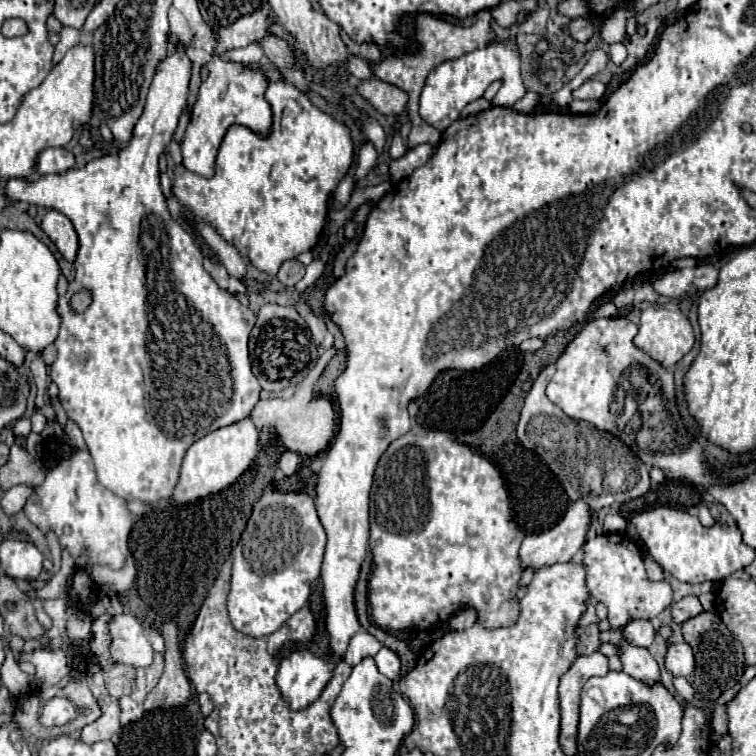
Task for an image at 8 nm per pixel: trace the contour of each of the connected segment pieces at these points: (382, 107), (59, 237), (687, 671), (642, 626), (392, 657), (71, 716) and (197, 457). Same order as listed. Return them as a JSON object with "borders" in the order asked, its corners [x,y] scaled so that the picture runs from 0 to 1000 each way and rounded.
{"borders":[[[[497,102],[481,107],[474,115],[474,123],[505,152],[534,152],[540,123],[534,118],[526,118],[524,112],[516,112],[511,107],[503,107]]],[[[66,276],[58,284],[53,300],[66,313],[66,319],[74,324],[74,329],[85,337],[87,345],[101,343],[101,337],[103,337],[103,311],[98,306],[95,292],[85,282]]],[[[897,851],[897,853],[886,853],[884,864],[881,864],[881,885],[889,893],[899,893],[899,896],[913,896],[918,890],[918,864],[913,858],[910,851]]],[[[847,819],[847,821],[836,821],[825,829],[823,843],[825,848],[831,848],[833,853],[844,853],[844,856],[860,856],[865,851],[865,829],[860,821]]],[[[505,856],[495,872],[497,872],[500,885],[503,885],[513,898],[519,898],[519,901],[526,901],[526,898],[529,898],[529,869],[526,869],[519,858]]],[[[69,922],[63,925],[50,946],[50,954],[56,962],[69,964],[77,959],[90,959],[93,954],[98,954],[103,946],[108,946],[108,940],[87,922]]],[[[331,552],[270,575],[257,589],[251,589],[251,594],[243,602],[241,628],[230,647],[230,665],[251,665],[254,660],[267,660],[294,649],[296,644],[304,644],[323,626],[323,620],[331,618],[339,602],[341,602],[341,567],[336,565]]]]}

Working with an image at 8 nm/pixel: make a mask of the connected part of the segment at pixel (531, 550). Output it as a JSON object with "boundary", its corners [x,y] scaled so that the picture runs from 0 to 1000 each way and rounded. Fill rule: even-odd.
{"boundary":[[[762,663],[751,671],[746,687],[733,694],[730,700],[720,702],[720,705],[712,705],[712,708],[696,708],[690,721],[688,721],[688,729],[685,729],[685,739],[688,739],[688,747],[690,753],[717,753],[717,750],[725,750],[725,747],[733,747],[733,745],[749,745],[759,737],[759,731],[772,721],[775,716],[775,702],[780,697],[780,676],[778,676],[778,668],[775,663]]]}

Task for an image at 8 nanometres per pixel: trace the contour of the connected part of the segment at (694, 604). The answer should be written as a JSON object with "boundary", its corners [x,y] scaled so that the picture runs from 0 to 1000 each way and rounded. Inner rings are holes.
{"boundary":[[[905,790],[905,792],[894,795],[894,798],[889,798],[886,806],[889,806],[889,819],[894,824],[905,824],[907,819],[921,816],[923,811],[931,808],[931,803],[926,800],[926,792],[923,790]]]}

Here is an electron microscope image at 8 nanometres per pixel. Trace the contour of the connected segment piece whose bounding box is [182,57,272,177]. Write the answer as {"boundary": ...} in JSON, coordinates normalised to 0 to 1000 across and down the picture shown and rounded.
{"boundary":[[[280,75],[275,83],[275,104],[267,107],[262,131],[254,144],[254,157],[241,187],[241,218],[267,234],[280,234],[286,202],[304,165],[323,165],[344,181],[354,181],[360,171],[357,136],[349,131],[354,104],[339,86],[296,81]]]}

